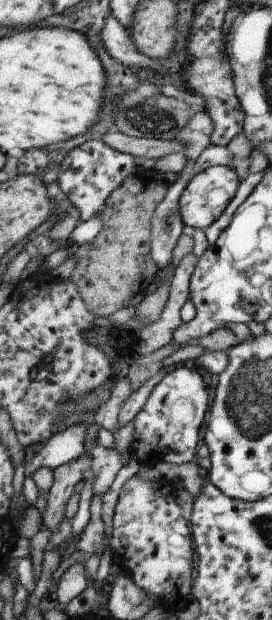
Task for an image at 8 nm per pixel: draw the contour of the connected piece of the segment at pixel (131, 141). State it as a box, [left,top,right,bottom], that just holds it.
[102,130,184,160]

